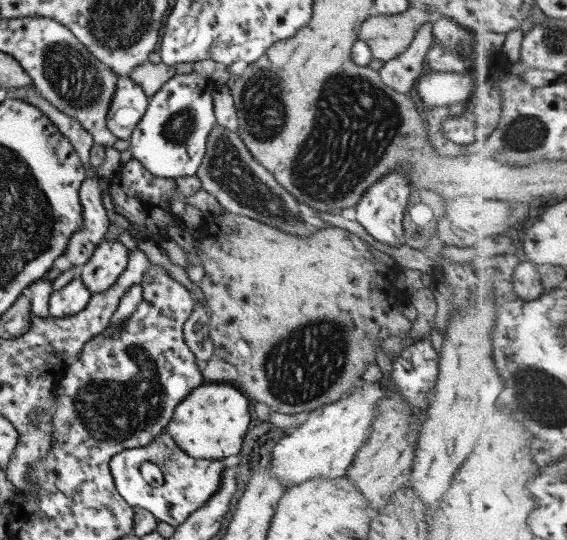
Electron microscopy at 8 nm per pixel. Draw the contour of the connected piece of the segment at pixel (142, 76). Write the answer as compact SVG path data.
M145 61L141 63L141 66L137 66L135 70L129 72L126 77L131 79L136 85L139 85L143 93L150 98L173 75L173 66L167 66L161 62L151 63Z

